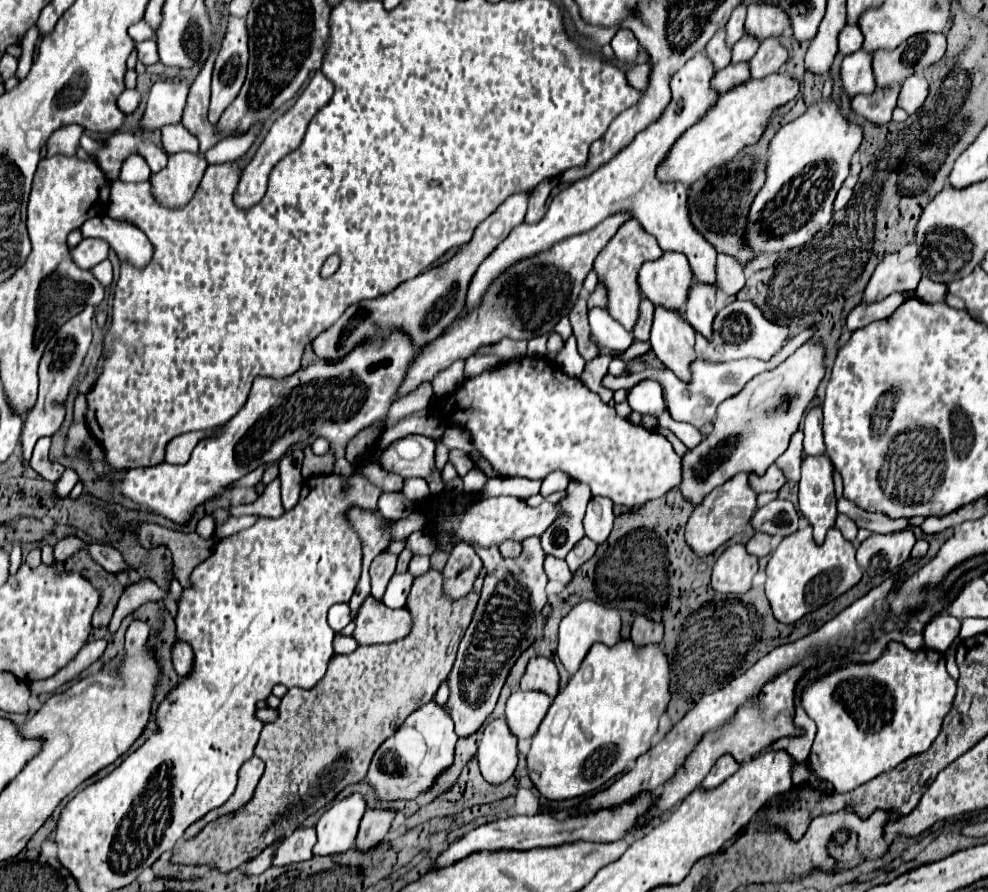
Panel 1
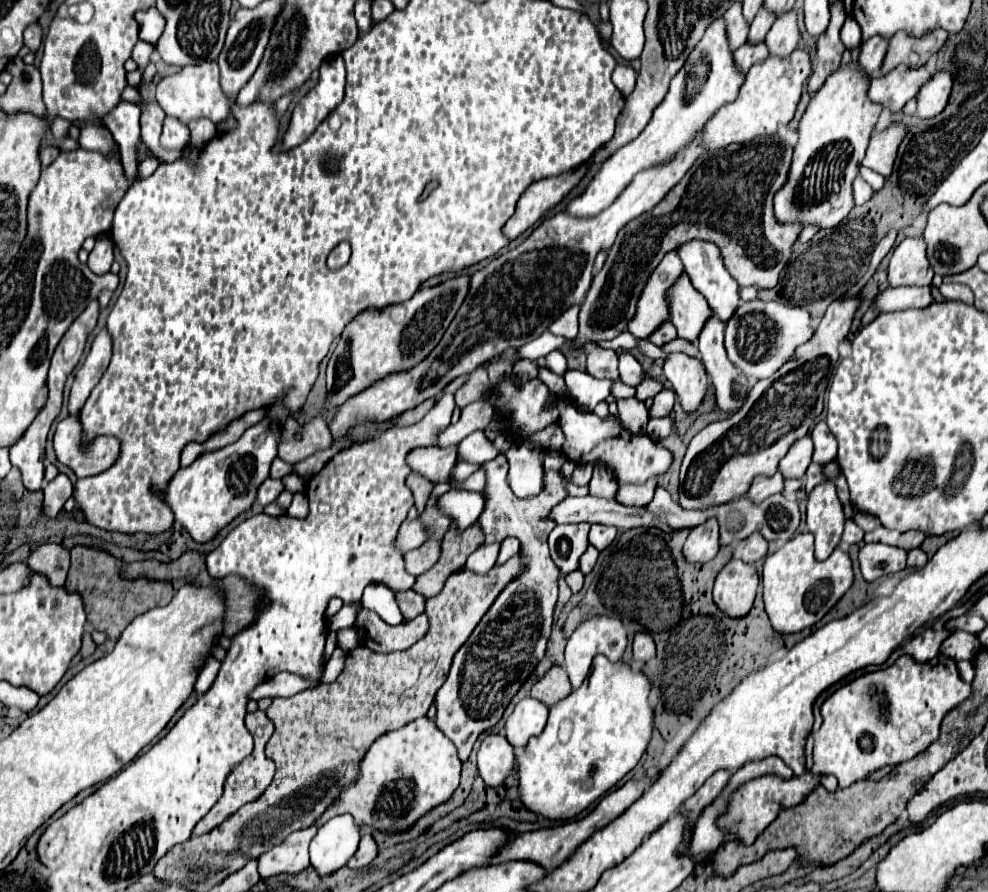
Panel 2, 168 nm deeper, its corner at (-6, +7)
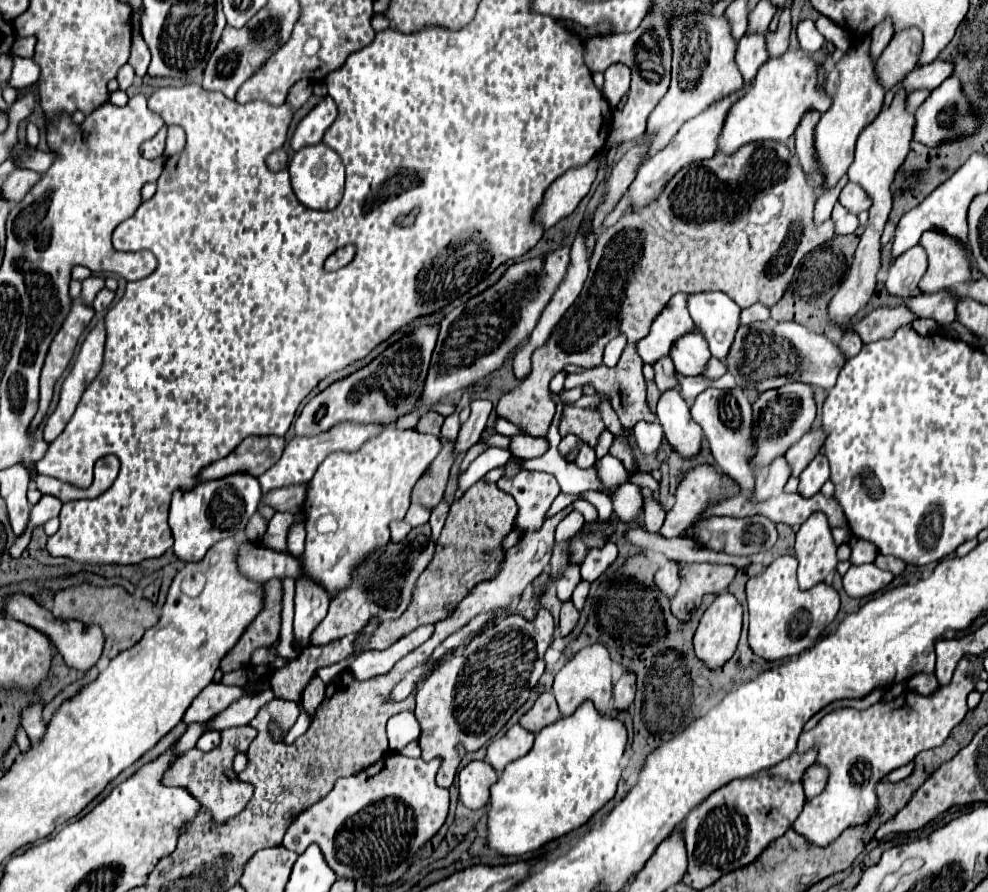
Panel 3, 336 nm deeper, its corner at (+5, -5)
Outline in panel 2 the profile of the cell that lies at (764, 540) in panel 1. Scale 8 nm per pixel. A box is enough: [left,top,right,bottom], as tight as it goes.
[733,533,769,563]

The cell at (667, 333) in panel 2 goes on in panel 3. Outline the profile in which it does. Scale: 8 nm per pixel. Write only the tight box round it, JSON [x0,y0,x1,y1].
[654,357,680,393]

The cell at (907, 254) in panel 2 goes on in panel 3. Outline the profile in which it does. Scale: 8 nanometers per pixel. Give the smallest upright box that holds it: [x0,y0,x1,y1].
[886,245,926,297]

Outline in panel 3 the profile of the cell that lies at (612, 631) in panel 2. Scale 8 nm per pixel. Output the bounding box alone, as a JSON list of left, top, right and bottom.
[552,645,612,717]

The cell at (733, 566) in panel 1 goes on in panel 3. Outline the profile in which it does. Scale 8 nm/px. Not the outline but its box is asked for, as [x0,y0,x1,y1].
[694,591,742,669]

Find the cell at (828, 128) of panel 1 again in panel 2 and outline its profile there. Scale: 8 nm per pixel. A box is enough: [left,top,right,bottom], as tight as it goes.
[773,67,881,229]

